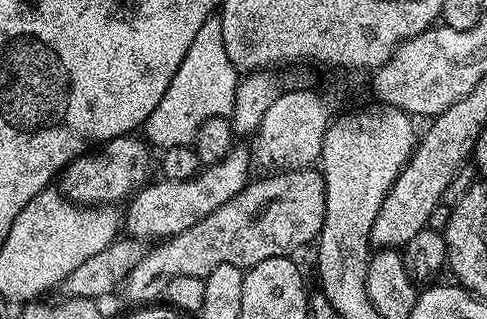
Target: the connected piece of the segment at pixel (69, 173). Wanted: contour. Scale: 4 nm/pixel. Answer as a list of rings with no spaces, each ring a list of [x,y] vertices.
[[[133,133],[122,137],[114,137],[110,142],[99,144],[95,149],[86,151],[74,161],[70,161],[58,176],[58,190],[69,203],[77,205],[119,204],[119,199],[125,198],[124,200],[127,200],[153,178],[154,155],[152,159],[152,153],[154,153],[153,148],[139,134]]]

